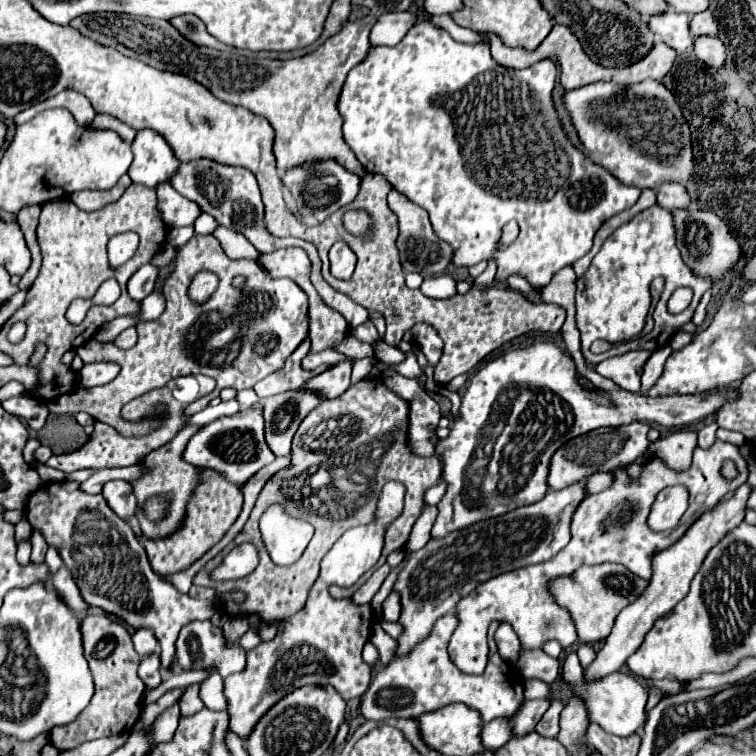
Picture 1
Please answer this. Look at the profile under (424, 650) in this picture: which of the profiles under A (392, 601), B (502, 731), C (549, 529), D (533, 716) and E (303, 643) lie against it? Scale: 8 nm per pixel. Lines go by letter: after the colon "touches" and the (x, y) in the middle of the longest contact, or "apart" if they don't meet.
A: apart
B: touches (496, 718)
C: touches (425, 638)
D: touches (518, 709)
E: touches (366, 689)

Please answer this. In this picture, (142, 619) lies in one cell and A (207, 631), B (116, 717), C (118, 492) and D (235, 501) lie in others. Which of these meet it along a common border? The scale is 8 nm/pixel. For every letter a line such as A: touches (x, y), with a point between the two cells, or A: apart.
A: touches (179, 634)
B: touches (102, 612)
C: touches (111, 508)
D: touches (148, 559)

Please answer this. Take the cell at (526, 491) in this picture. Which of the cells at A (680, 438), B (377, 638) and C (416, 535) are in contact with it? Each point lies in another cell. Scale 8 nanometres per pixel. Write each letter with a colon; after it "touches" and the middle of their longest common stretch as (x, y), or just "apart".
A: touches (679, 428)
B: apart
C: touches (434, 521)

